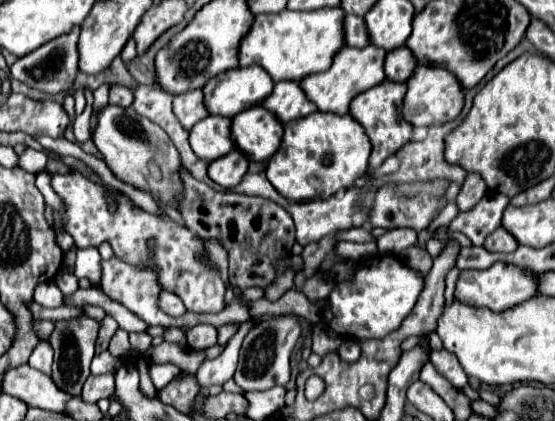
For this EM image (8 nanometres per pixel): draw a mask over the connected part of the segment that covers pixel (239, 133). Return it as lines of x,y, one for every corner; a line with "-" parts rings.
254,106
232,118
232,140
252,160
268,160
282,142
284,126
264,106

